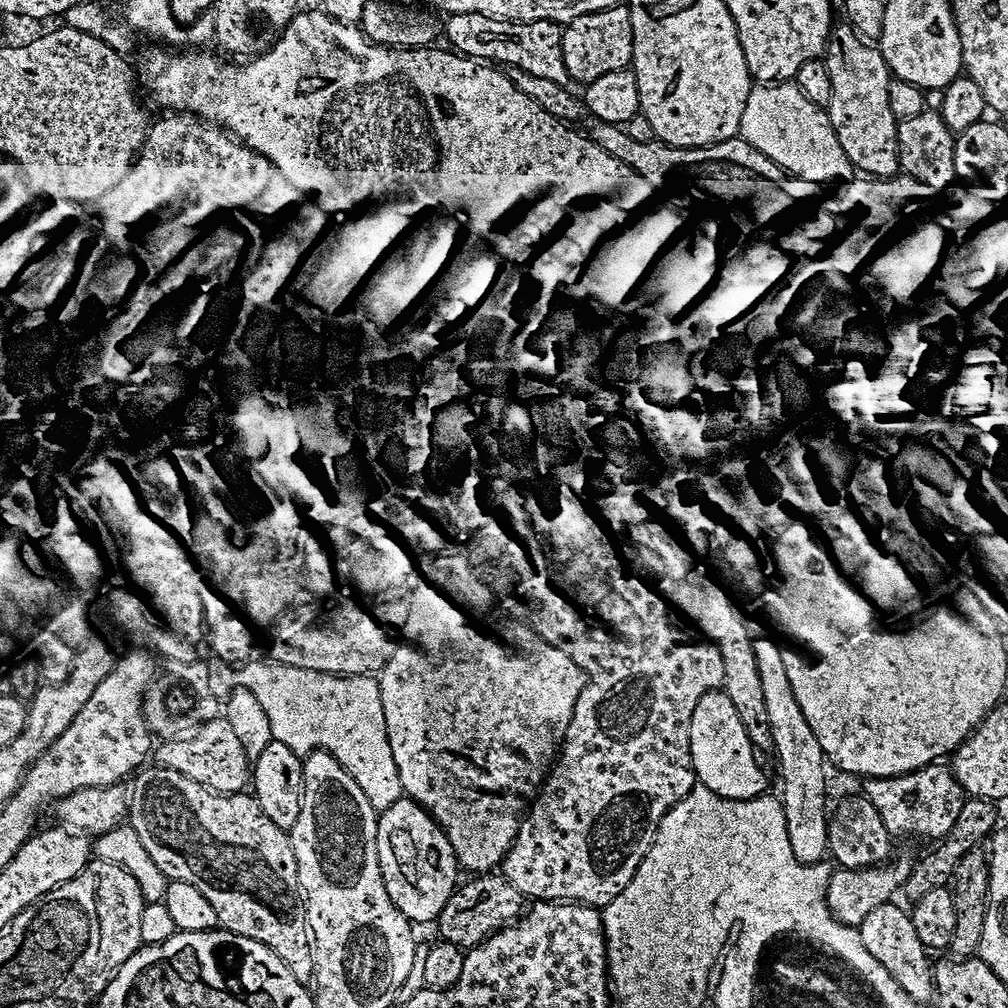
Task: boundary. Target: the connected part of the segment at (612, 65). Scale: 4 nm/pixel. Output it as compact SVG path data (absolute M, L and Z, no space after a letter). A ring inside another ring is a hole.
M616 3L613 8L601 12L587 12L574 18L562 28L562 58L566 62L569 81L577 80L580 86L610 74L610 70L626 68L632 62L632 23L627 7Z

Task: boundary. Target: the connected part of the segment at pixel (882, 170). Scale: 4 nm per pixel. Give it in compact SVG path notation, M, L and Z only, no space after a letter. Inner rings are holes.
M840 22L832 29L832 35L828 38L826 55L823 57L826 66L830 70L830 83L834 85L834 95L826 109L828 121L832 123L834 134L851 162L853 169L869 172L869 177L883 178L895 176L900 172L900 159L896 149L896 126L898 119L891 112L890 84L893 77L888 70L888 63L879 47L873 46L869 41L860 39L857 32L846 22Z

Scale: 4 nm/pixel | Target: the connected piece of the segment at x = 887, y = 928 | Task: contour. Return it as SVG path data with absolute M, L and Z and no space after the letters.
M896 902L883 904L878 910L870 910L858 927L866 949L886 966L910 998L925 1002L933 999L934 964L928 961L929 949L925 948L922 938L918 938L918 930L914 930L914 922L905 909L903 912Z

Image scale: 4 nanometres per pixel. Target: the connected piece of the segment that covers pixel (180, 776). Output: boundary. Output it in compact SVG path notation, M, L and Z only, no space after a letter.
M144 766L131 777L132 792L126 796L126 820L142 838L146 854L154 858L158 870L168 880L190 882L206 894L214 906L217 925L223 931L254 938L272 949L294 978L305 986L313 983L312 941L308 931L308 911L302 903L298 882L298 862L294 858L291 835L274 826L262 810L255 795L242 792L213 792L205 788L195 775L187 776L179 767Z

